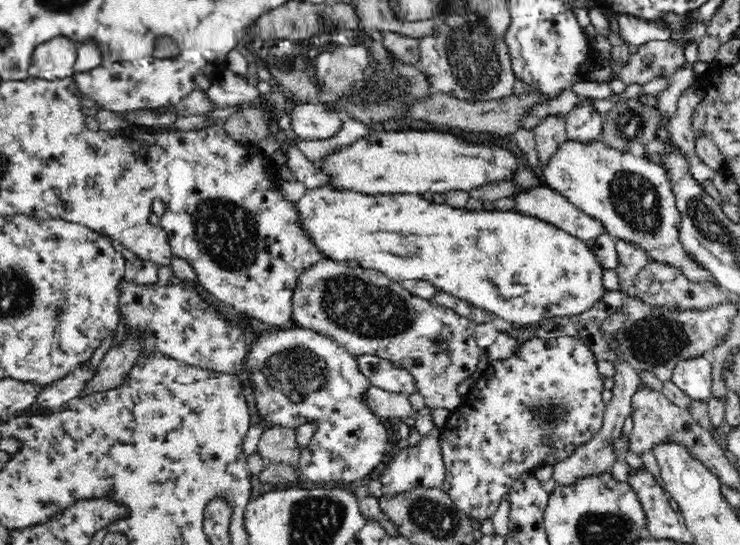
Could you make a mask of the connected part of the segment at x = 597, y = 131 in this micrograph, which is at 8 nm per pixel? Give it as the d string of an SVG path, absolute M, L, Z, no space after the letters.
M591 98L576 107L565 119L566 140L570 143L603 142L603 123L600 115L589 102Z

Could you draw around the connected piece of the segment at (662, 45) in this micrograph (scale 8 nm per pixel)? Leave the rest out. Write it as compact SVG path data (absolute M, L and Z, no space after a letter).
M671 38L652 40L638 46L636 53L621 69L621 80L626 84L646 84L656 76L672 76L688 65L685 47Z

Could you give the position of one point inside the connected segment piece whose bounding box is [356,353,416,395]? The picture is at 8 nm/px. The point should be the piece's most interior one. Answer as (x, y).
(381, 374)

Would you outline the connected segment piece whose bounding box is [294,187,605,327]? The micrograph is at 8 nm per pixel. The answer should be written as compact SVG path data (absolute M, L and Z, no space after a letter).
M318 187L306 189L306 194L294 202L295 226L306 234L307 242L318 254L330 260L345 262L347 260L356 260L360 266L372 271L380 271L386 278L400 283L403 280L422 280L429 282L436 290L442 291L452 296L462 299L464 302L471 304L472 307L481 308L488 312L497 314L500 318L506 320L513 326L520 327L528 324L540 324L544 319L553 316L568 316L570 314L580 314L588 310L598 296L602 296L604 287L602 287L603 268L598 264L598 259L594 257L591 249L589 249L583 240L572 236L555 226L542 222L536 218L524 216L514 210L510 211L469 211L468 209L459 209L451 207L445 202L434 202L426 200L422 195L360 195L348 191L331 190L330 187Z

